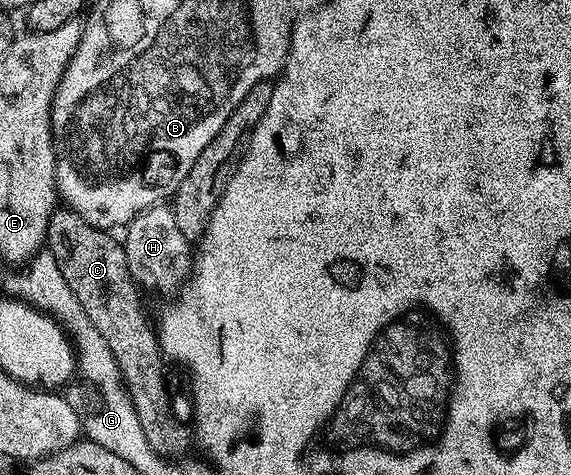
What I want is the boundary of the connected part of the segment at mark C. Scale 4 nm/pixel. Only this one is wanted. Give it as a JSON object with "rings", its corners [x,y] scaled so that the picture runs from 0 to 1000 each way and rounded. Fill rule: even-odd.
{"rings":[[[98,440],[93,442],[84,467],[81,528],[95,541],[95,549],[102,549],[102,566],[109,566],[109,583],[116,583],[116,600],[130,608],[130,625],[137,625],[137,642],[151,651],[151,667],[158,667],[165,693],[179,701],[186,726],[193,726],[193,743],[200,743],[200,760],[210,779],[210,800],[224,821],[228,844],[242,869],[242,886],[249,895],[249,912],[256,912],[256,928],[280,958],[308,962],[301,958],[322,952],[331,933],[335,937],[340,912],[331,893],[320,897],[313,878],[301,867],[301,840],[294,834],[294,806],[287,800],[291,749],[280,735],[280,716],[268,674],[264,680],[245,648],[245,621],[238,615],[242,598],[224,564],[217,514],[205,497],[201,503],[196,495],[201,493],[191,491],[180,478],[166,478],[144,465],[137,448],[117,440]]]}

